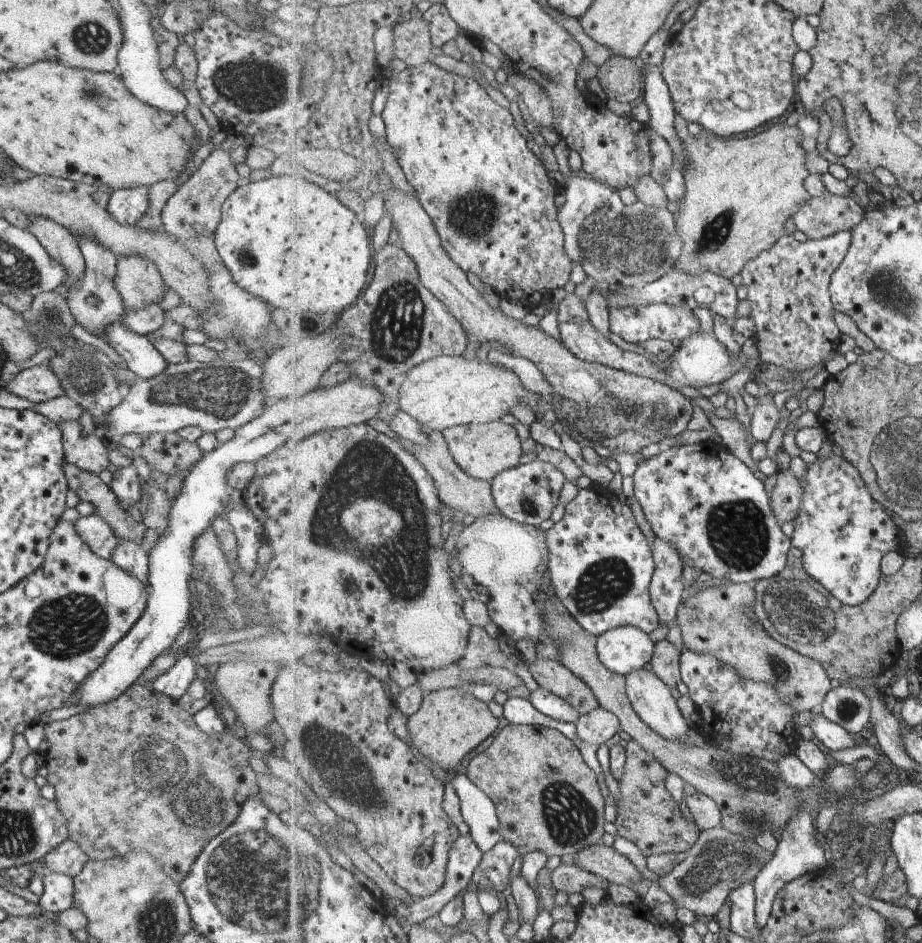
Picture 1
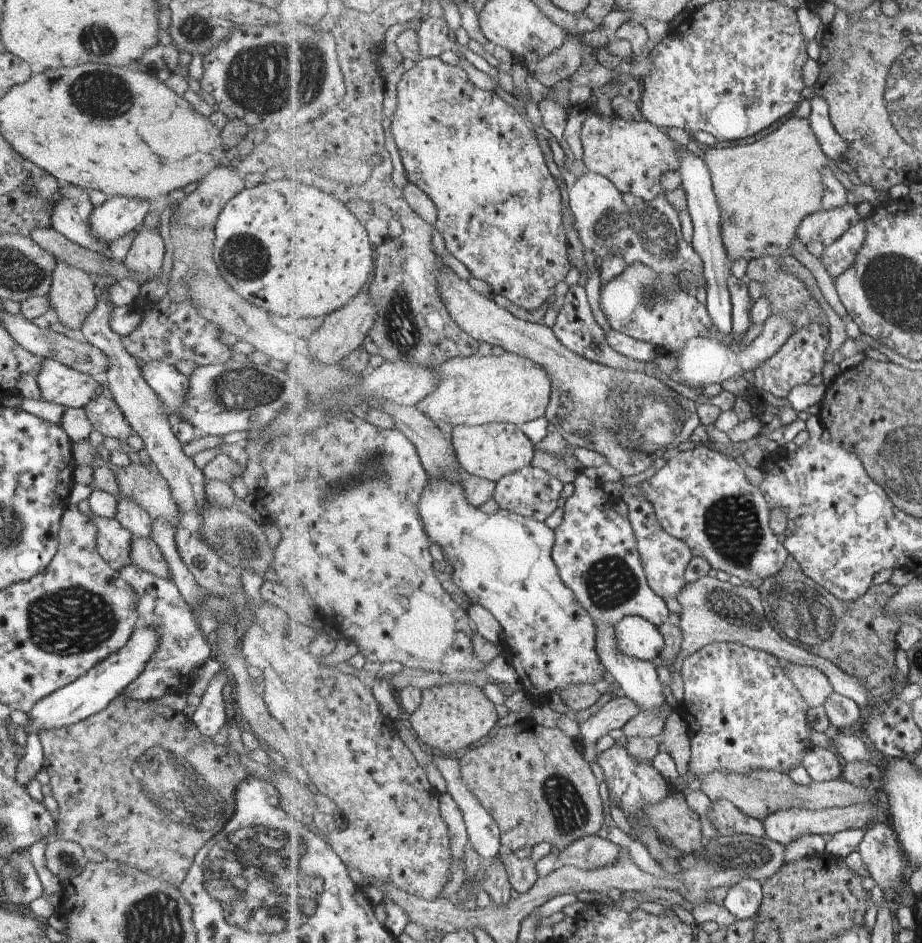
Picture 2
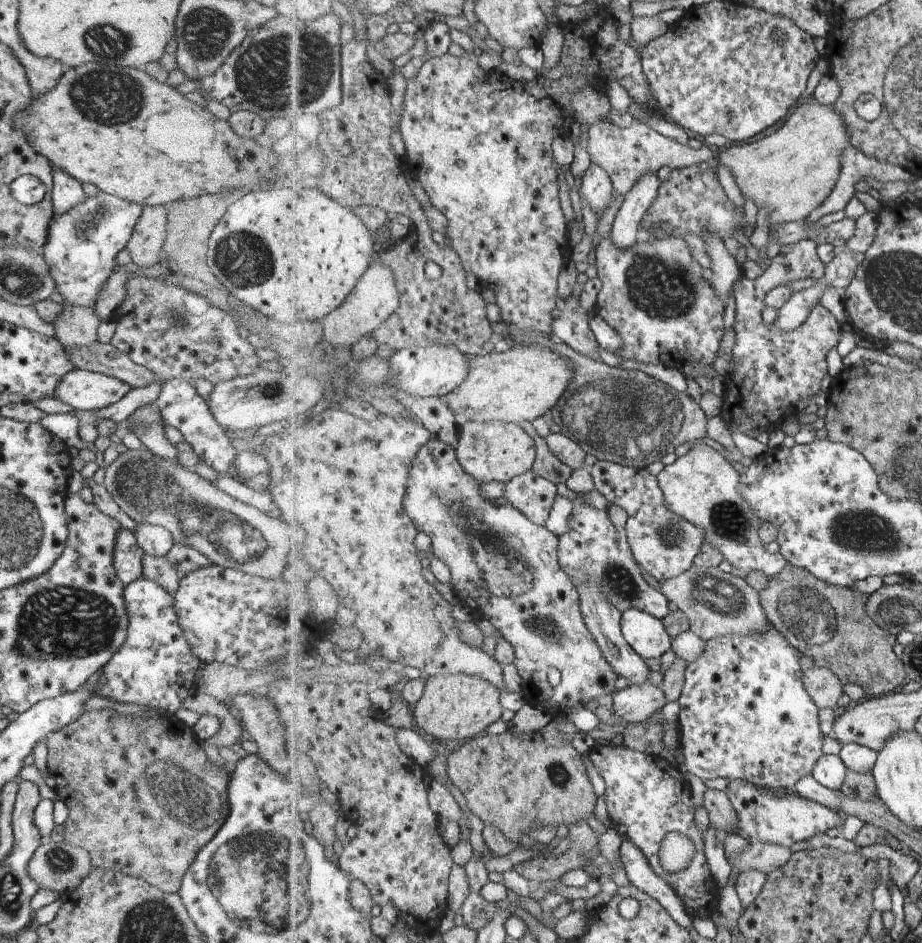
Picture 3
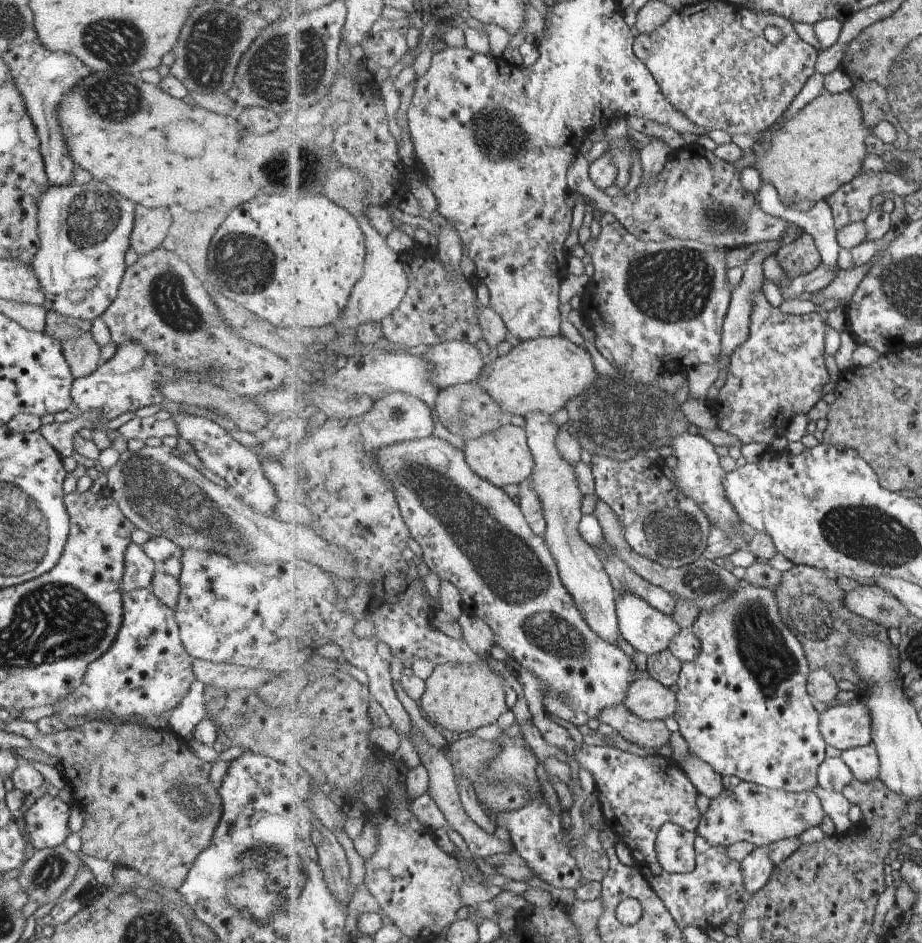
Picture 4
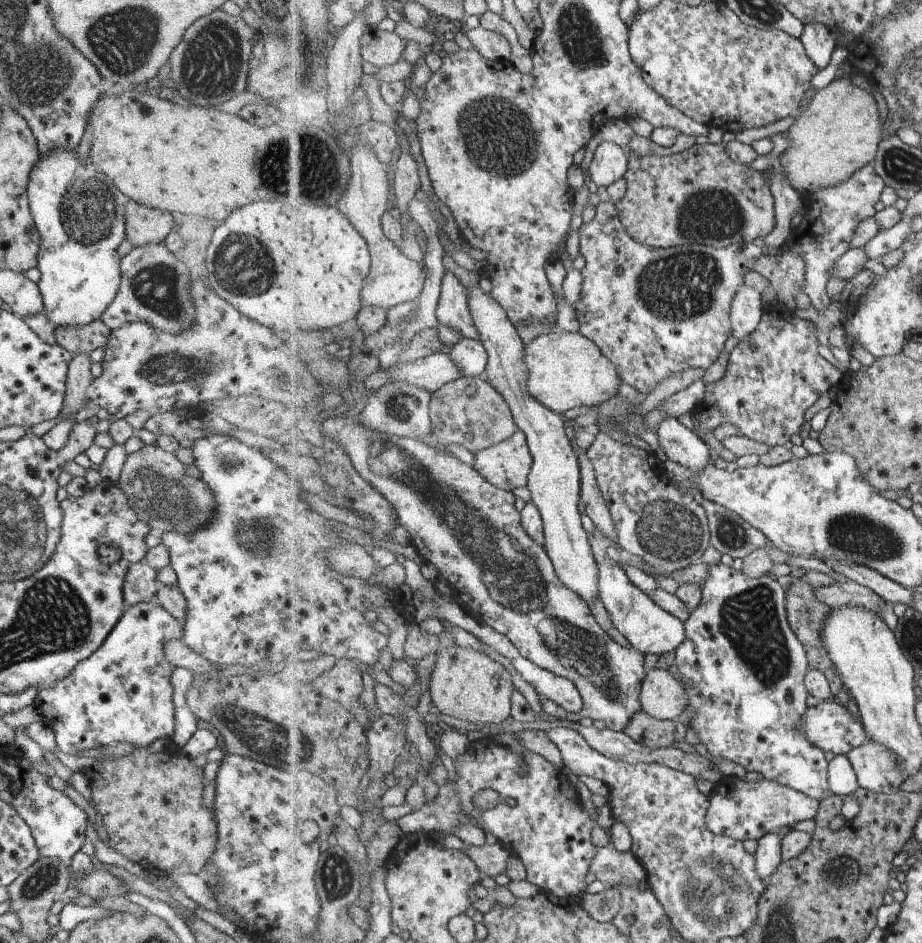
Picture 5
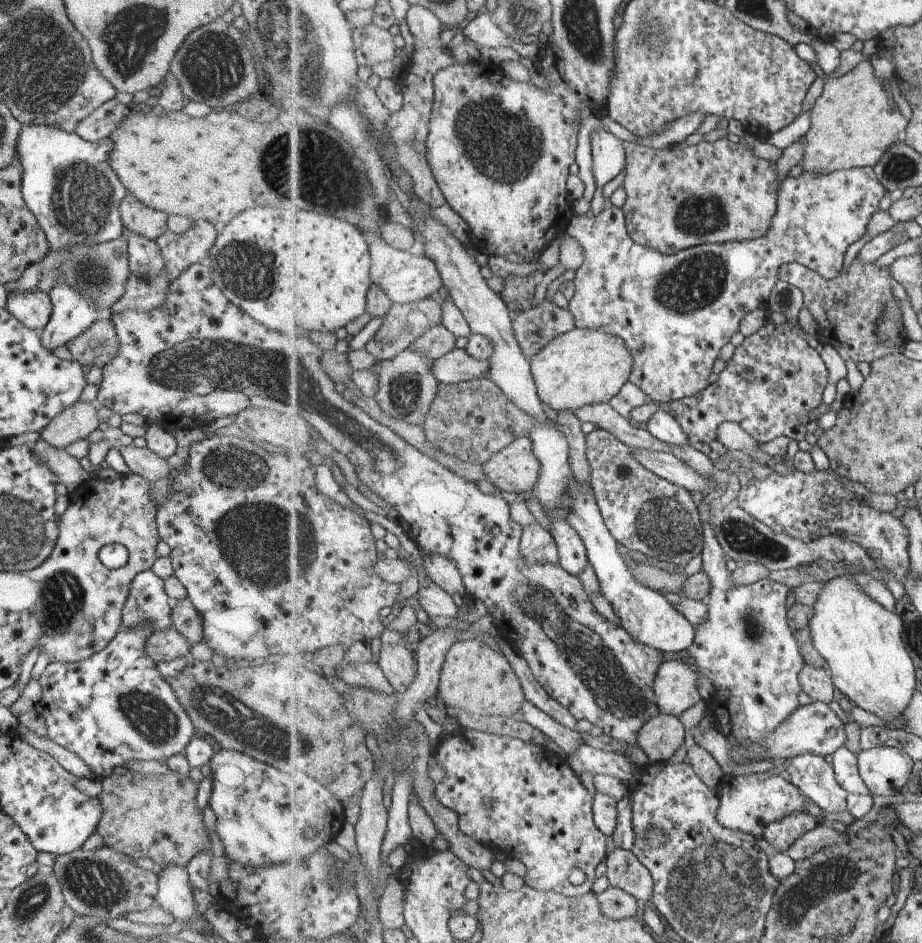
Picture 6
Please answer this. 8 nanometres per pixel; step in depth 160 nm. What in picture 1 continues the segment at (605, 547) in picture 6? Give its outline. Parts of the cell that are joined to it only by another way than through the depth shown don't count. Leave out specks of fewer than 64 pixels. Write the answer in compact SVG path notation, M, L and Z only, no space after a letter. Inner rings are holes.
M623 625L600 634L596 647L603 664L627 676L652 662L656 643L641 627Z

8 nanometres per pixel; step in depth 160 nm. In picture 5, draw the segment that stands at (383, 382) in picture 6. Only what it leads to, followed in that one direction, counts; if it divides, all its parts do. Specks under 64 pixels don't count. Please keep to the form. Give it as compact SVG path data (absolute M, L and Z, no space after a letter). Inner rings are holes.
M391 378L369 398L363 412L359 415L359 420L370 429L416 438L424 437L432 434L430 417L432 393L409 382Z

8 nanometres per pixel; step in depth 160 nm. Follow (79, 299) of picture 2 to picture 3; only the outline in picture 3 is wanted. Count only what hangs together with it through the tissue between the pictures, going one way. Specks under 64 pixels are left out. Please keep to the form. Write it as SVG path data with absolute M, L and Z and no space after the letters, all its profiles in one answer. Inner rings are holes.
M62 304L61 314L52 327L54 337L65 349L80 349L81 347L96 347L96 328L100 318L94 315L94 306L74 307Z

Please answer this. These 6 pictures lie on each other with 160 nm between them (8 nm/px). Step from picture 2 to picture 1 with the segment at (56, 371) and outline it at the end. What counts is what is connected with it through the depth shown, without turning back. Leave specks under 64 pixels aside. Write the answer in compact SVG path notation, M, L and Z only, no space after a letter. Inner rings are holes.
M45 362L31 368L23 368L5 388L32 403L42 403L65 395L50 364Z

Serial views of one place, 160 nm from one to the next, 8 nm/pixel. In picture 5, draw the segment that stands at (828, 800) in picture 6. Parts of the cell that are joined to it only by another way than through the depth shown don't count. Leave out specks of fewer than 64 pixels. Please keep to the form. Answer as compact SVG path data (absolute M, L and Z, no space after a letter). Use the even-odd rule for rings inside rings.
M720 562L709 566L710 571L702 587L702 601L692 612L692 617L684 622L687 637L684 644L676 650L675 664L678 668L678 672L683 681L691 682L691 688L686 688L689 695L689 705L694 713L689 726L695 730L701 744L705 746L707 752L709 752L715 760L729 760L732 766L744 766L749 772L759 772L765 779L776 780L781 784L804 792L818 801L833 796L834 792L830 787L829 780L830 761L827 760L827 754L825 754L822 748L815 746L802 731L802 720L809 708L807 698L809 698L810 692L806 686L806 674L810 668L808 651L804 647L804 643L801 642L801 639L792 629L788 619L787 590L782 586L782 582L772 574L763 575L761 578L754 579Z

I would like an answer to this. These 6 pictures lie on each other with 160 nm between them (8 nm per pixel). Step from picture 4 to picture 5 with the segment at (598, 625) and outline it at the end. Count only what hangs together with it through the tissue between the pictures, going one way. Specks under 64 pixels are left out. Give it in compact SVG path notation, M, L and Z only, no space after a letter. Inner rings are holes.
M471 287L468 292L468 305L472 319L480 332L480 338L488 350L488 365L485 370L487 380L502 395L511 407L519 429L525 432L533 455L533 464L528 476L528 489L533 503L544 519L547 554L552 558L560 579L574 591L577 591L589 604L593 598L599 598L600 570L588 539L581 524L580 492L582 489L580 462L574 449L573 439L569 440L565 430L565 420L559 413L545 406L528 389L530 372L526 365L526 344L521 338L517 326L504 306L482 288Z

